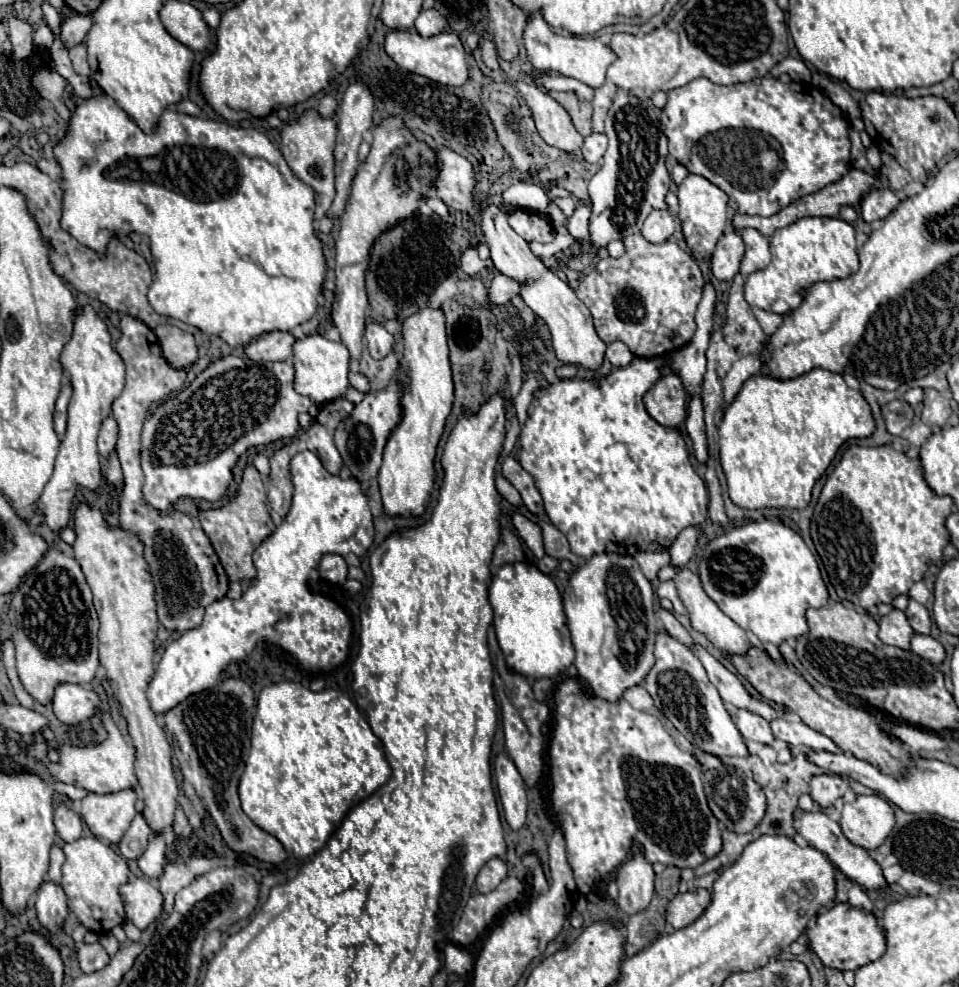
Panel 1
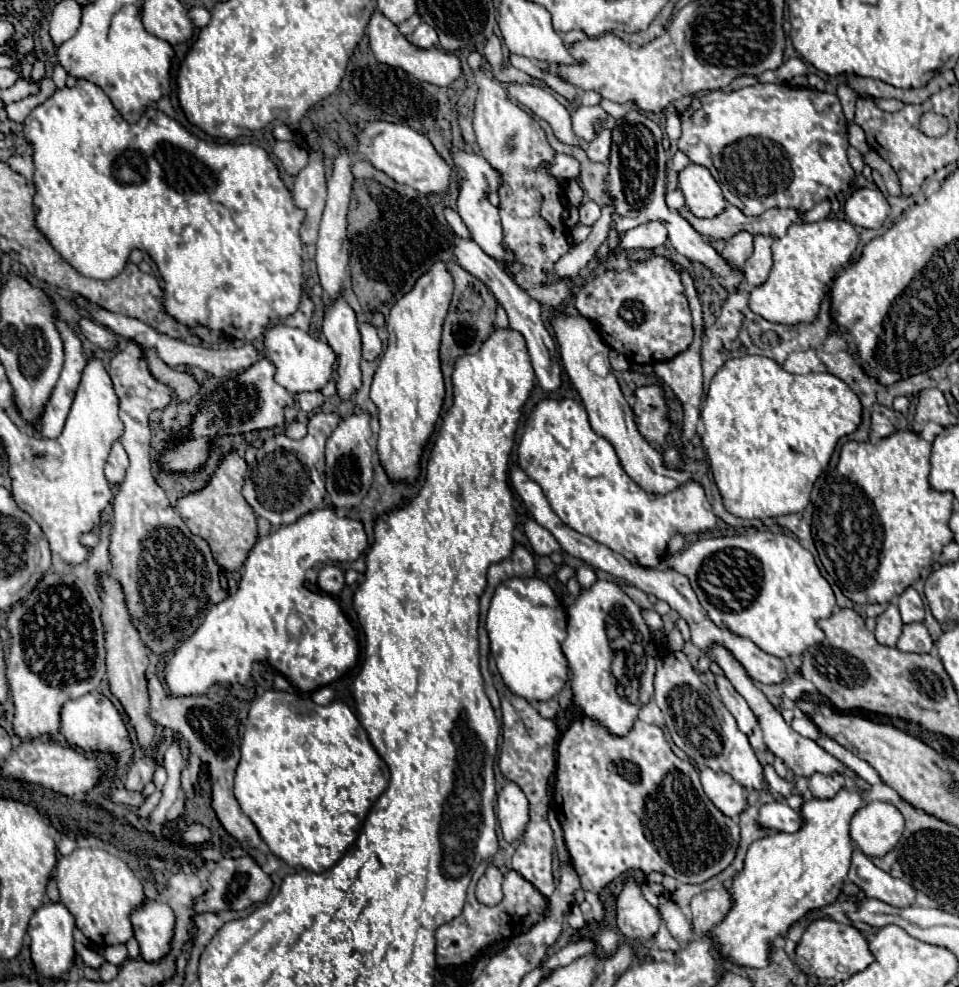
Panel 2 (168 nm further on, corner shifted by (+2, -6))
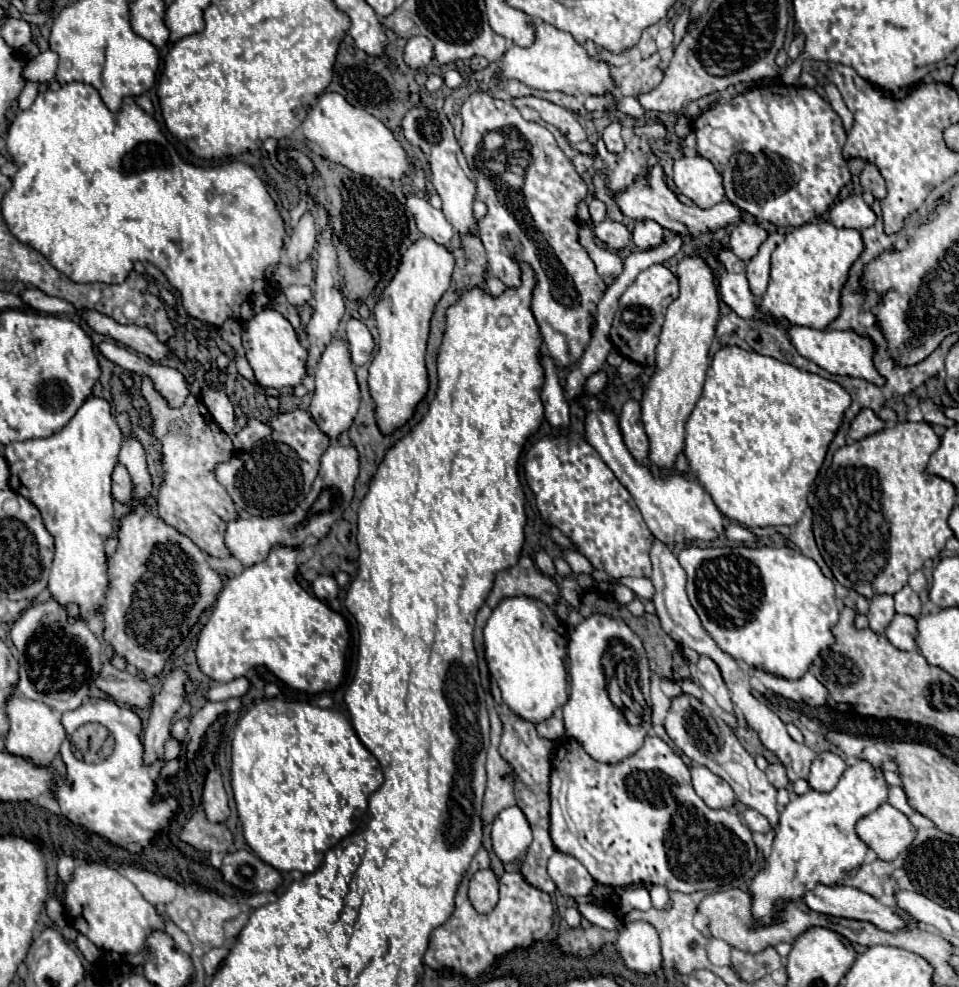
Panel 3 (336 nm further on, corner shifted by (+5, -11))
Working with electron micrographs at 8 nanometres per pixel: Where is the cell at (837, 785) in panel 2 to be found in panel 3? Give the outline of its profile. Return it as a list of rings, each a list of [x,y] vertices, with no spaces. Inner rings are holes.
[[[820,752],[816,756],[816,760],[812,762],[808,782],[818,792],[830,792],[830,788],[834,788],[838,784],[840,776],[842,776],[842,772],[846,768],[848,768],[846,762],[838,754],[834,754],[834,752]]]

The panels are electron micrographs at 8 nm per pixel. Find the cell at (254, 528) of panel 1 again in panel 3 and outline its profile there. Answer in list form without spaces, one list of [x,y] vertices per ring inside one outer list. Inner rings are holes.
[[[142,378],[140,396],[148,402],[148,408],[150,408],[152,436],[162,442],[162,470],[164,470],[164,476],[162,476],[162,484],[160,484],[158,494],[156,494],[158,516],[168,526],[172,526],[178,532],[182,532],[184,536],[188,536],[206,554],[216,556],[216,558],[230,556],[230,552],[226,552],[226,546],[224,546],[224,530],[226,530],[226,524],[230,520],[234,520],[234,516],[238,516],[238,514],[234,510],[234,504],[232,504],[230,494],[226,492],[226,488],[222,488],[222,484],[218,484],[218,480],[214,476],[214,466],[222,460],[228,460],[234,454],[232,440],[226,434],[222,434],[220,426],[212,420],[208,408],[194,394],[188,396],[188,400],[182,408],[170,408],[166,404],[166,400],[162,400],[162,396],[158,396],[158,392],[154,392],[154,386],[150,384],[150,380]]]

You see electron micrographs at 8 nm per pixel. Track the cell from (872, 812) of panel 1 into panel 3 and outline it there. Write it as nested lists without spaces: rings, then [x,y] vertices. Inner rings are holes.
[[[884,802],[878,810],[856,824],[858,836],[878,854],[880,860],[894,860],[916,838],[916,828],[908,816]]]

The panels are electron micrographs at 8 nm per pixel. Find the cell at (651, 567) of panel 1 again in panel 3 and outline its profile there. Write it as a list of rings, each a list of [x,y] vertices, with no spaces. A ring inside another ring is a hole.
[[[690,546],[684,548],[678,558],[680,558],[680,566],[688,574],[686,592],[692,608],[696,610],[696,614],[702,620],[702,626],[716,640],[720,650],[730,654],[734,660],[742,660],[750,668],[760,668],[764,672],[770,672],[786,680],[798,680],[808,672],[814,658],[824,648],[830,648],[836,642],[832,634],[832,628],[838,622],[834,584],[830,578],[822,574],[820,566],[812,558],[800,554],[798,550],[792,550],[788,546],[782,548]]]

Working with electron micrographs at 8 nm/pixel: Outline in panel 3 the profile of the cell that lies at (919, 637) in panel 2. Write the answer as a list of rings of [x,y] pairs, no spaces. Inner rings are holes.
[[[896,614],[894,620],[886,626],[886,638],[900,650],[916,650],[914,648],[914,618]]]

